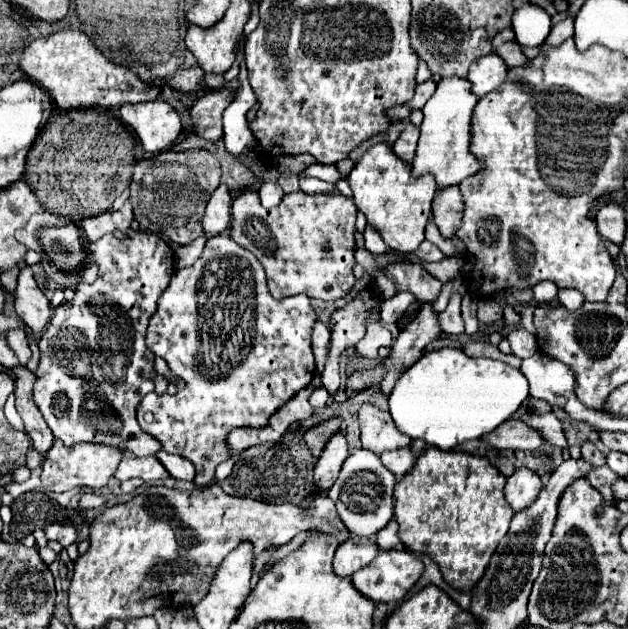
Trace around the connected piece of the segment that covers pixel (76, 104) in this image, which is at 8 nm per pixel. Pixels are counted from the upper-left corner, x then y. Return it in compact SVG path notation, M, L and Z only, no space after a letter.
M60 30L48 38L34 40L20 56L20 70L50 92L56 108L72 110L72 108L112 108L122 104L150 102L158 98L160 88L154 88L136 74L116 62L110 62L84 32L78 30Z

